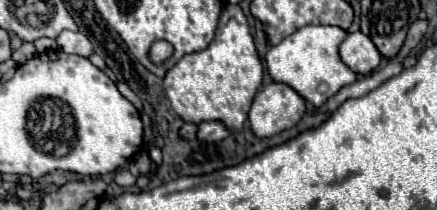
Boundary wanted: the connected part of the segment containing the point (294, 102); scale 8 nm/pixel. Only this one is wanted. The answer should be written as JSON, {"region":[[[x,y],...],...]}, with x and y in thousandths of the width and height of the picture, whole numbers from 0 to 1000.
{"region":[[[618,390],[586,438],[572,514],[572,610],[586,648],[609,657],[677,600],[700,533],[696,467],[659,400]]]}

